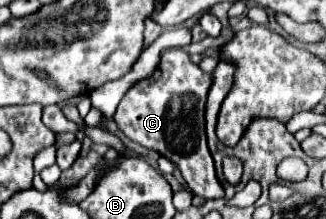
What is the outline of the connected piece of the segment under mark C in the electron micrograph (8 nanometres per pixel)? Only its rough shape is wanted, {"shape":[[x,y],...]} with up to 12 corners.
{"shape":[[184,49],[128,89],[114,121],[222,197],[206,145],[210,75]]}

